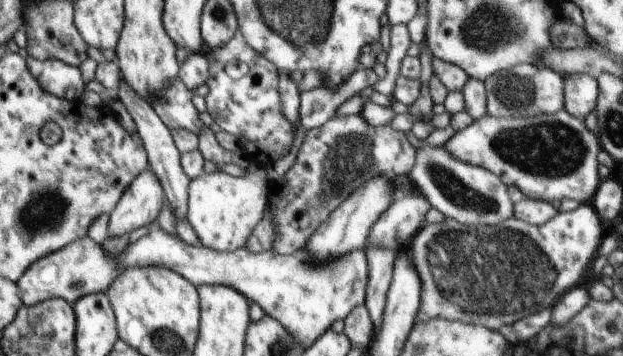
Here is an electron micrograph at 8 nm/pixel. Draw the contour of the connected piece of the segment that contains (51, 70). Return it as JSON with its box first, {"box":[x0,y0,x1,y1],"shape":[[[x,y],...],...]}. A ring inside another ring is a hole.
{"box":[27,54,85,100],"shape":[[[29,54],[27,59],[31,72],[39,79],[44,89],[67,100],[81,99],[85,84],[78,67],[54,58],[39,60]]]}

